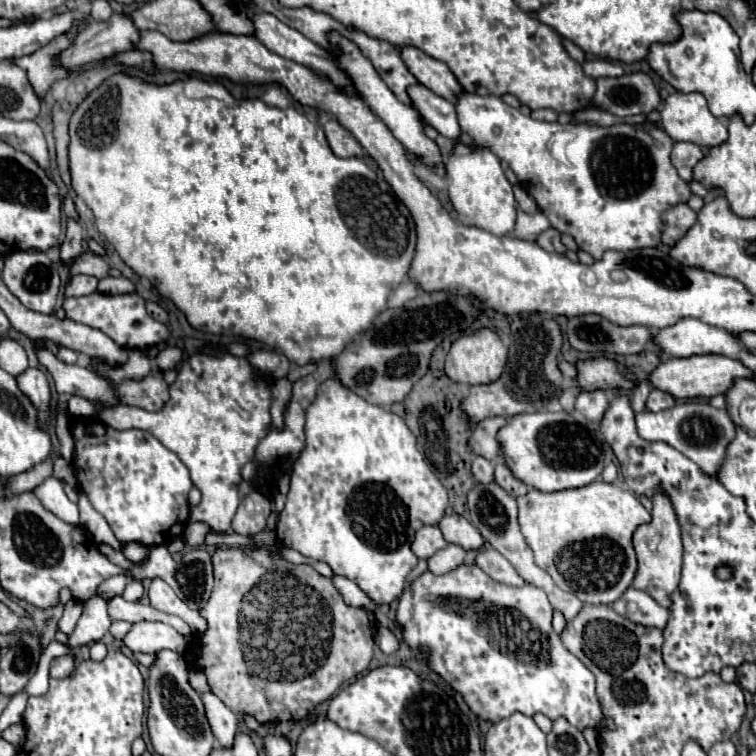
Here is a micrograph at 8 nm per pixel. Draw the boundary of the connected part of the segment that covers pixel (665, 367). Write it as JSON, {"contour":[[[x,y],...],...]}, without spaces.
{"contour":[[[694,355],[686,359],[664,359],[648,377],[650,385],[670,393],[674,399],[692,399],[692,397],[712,397],[726,393],[728,387],[736,377],[752,377],[752,371],[748,371],[740,361],[734,361],[724,355]]]}

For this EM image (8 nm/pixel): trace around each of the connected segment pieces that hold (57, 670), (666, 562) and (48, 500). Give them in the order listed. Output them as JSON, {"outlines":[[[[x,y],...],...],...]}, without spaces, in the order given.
{"outlines":[[[[64,655],[64,657],[58,657],[50,663],[50,677],[54,679],[64,679],[68,677],[70,673],[74,671],[74,659],[70,655]]],[[[656,493],[652,497],[652,521],[648,525],[640,525],[634,533],[634,549],[638,555],[638,573],[634,577],[632,587],[646,591],[658,605],[664,609],[672,607],[672,593],[678,589],[680,571],[682,571],[682,539],[680,525],[676,523],[676,515],[672,511],[672,503],[668,503],[668,495]]],[[[48,477],[40,487],[34,489],[36,497],[42,501],[42,505],[46,509],[50,509],[56,517],[60,517],[66,523],[72,525],[80,525],[78,519],[78,505],[74,501],[70,501],[64,493],[64,483],[56,477]]]]}

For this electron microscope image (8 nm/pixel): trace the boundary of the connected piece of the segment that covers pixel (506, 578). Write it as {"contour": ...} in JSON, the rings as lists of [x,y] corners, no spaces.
{"contour":[[[482,547],[476,553],[476,565],[488,573],[494,581],[504,583],[504,585],[514,585],[514,587],[522,587],[524,579],[520,579],[520,575],[514,571],[514,567],[492,547]]]}

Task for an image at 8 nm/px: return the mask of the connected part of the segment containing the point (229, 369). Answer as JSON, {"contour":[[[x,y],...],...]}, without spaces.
{"contour":[[[194,353],[182,363],[178,379],[170,385],[170,401],[158,413],[116,405],[102,409],[96,419],[116,429],[136,427],[156,435],[188,467],[194,485],[202,491],[200,505],[190,509],[190,521],[204,521],[214,531],[226,533],[240,503],[240,469],[252,461],[258,441],[272,423],[270,385],[244,357]]]}

